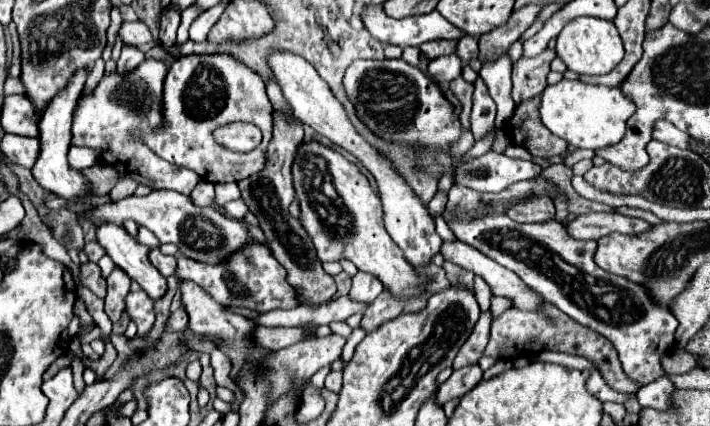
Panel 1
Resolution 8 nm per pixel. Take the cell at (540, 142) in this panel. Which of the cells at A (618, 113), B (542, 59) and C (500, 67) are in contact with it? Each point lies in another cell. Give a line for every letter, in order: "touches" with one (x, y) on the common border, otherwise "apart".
A: touches (546, 127)
B: touches (527, 100)
C: touches (510, 117)

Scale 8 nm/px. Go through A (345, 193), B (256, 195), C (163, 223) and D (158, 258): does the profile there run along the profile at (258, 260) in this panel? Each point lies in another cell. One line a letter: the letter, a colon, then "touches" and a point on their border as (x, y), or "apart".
A: apart
B: touches (286, 273)
C: touches (204, 261)
D: touches (176, 264)

